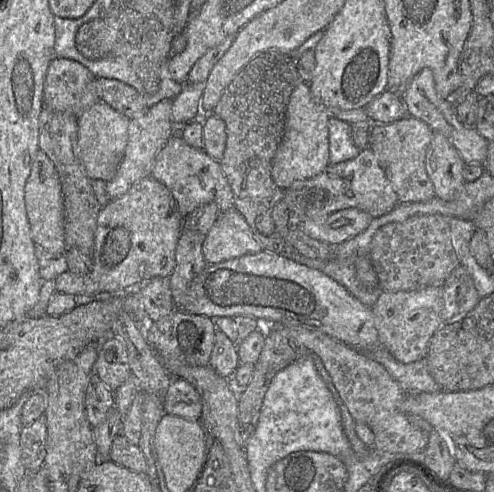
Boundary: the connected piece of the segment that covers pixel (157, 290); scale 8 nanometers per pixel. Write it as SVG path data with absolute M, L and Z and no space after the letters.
M153 278L140 285L140 296L150 322L161 319L175 308L167 278Z

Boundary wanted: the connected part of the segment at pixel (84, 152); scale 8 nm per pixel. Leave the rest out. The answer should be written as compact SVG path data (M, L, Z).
M96 102L77 117L77 156L92 180L111 180L123 158L130 119L103 102Z

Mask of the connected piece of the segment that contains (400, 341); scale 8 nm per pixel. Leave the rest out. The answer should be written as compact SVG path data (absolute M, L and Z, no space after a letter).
M428 286L413 291L382 291L372 307L380 345L404 364L425 358L432 336L443 325L441 310L442 286Z

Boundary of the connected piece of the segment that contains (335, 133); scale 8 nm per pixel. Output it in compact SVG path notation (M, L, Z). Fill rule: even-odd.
M331 116L328 121L329 164L337 164L358 156L360 149L351 136L351 125Z

